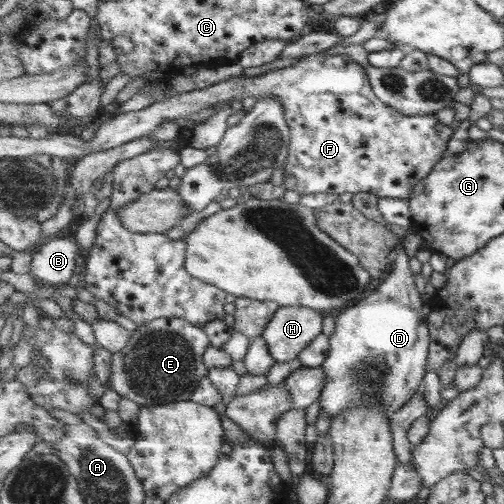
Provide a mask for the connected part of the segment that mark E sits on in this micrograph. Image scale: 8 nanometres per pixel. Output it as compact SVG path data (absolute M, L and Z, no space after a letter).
M160 318L146 325L138 325L131 333L129 344L112 355L110 386L120 396L134 401L139 407L190 400L201 380L209 374L210 368L204 363L204 354L211 344L212 341L203 327L180 318Z

